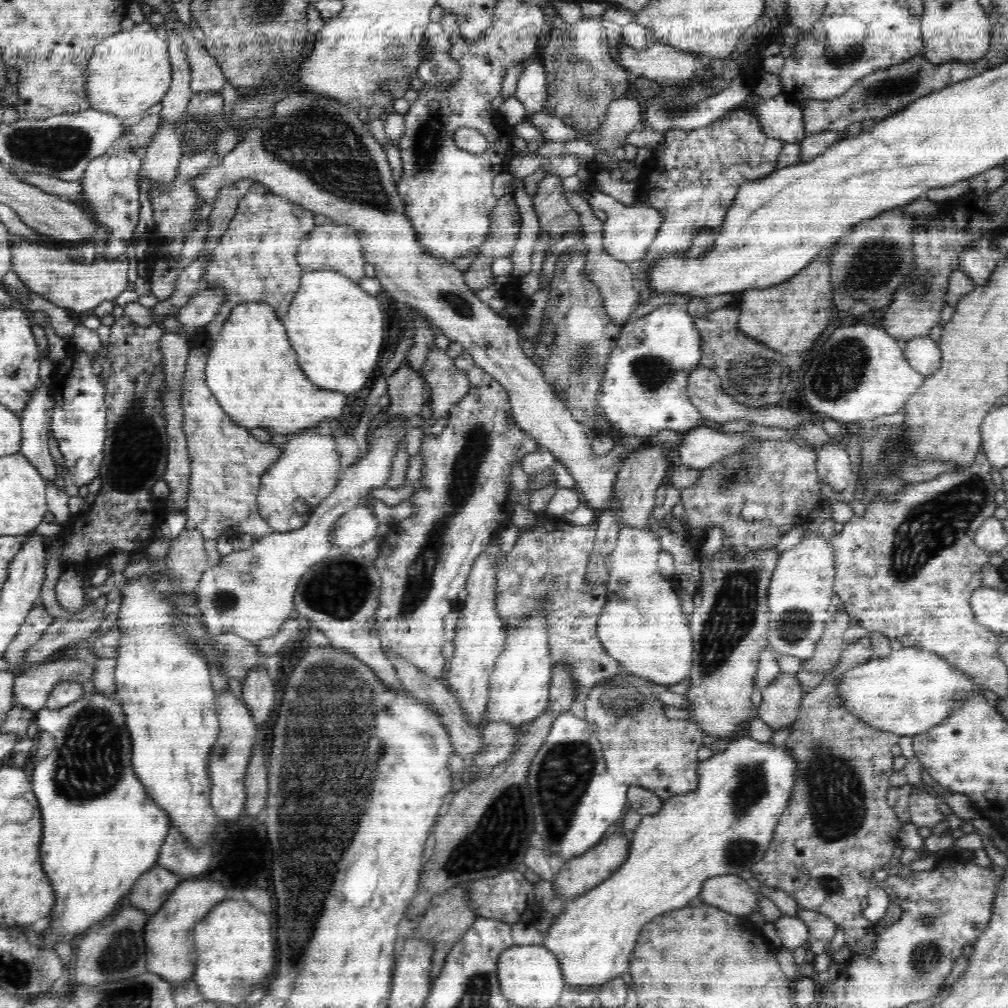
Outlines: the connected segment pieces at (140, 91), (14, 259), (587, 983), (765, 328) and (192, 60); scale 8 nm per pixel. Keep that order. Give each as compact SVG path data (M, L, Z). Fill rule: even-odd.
M144 20L130 30L107 36L97 44L89 58L86 72L85 93L92 109L109 113L122 120L131 116L145 115L149 108L162 102L171 85L172 69L167 41L160 37L160 32L154 30L149 21Z
M14 238L11 245L11 270L28 286L31 292L40 294L56 306L84 312L96 308L104 300L114 302L128 285L128 254L125 251L118 259L110 260L104 254L97 255L94 262L86 264L76 260L64 249L48 248L36 240Z
M748 736L728 739L722 753L699 762L698 788L694 792L672 796L663 801L656 814L643 815L630 840L628 858L608 880L569 901L556 897L551 881L538 881L534 892L536 901L540 908L555 916L544 933L543 945L556 955L565 983L584 992L620 977L629 970L629 956L645 924L662 913L688 906L690 900L700 896L707 878L751 871L768 850L778 819L787 807L796 771L794 757L785 746L756 741Z
M820 254L816 262L806 266L802 272L774 284L770 288L752 288L742 292L736 302L740 309L738 328L746 336L768 346L776 352L788 355L798 352L806 355L812 350L812 342L822 338L822 332L834 318L830 292L830 262L828 254Z
M178 19L173 24L173 30L183 38L185 55L191 70L191 89L194 93L222 93L224 82L222 69L214 57L206 53L204 44Z

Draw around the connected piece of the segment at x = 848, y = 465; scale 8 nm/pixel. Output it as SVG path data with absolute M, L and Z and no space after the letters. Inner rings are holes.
M822 444L816 448L817 471L820 480L838 492L848 488L856 480L852 472L852 460L846 447L837 444Z

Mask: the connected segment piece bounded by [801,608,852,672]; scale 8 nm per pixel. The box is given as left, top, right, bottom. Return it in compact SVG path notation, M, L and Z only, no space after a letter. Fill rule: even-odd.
M840 608L827 624L822 638L818 640L814 655L809 660L802 661L801 670L820 672L834 669L843 650L849 646L844 640L844 634L851 624L852 619Z

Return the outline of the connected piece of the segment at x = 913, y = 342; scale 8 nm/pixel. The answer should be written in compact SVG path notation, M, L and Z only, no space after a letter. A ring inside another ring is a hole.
M930 337L907 340L903 353L911 367L925 377L940 368L941 350L939 344Z

